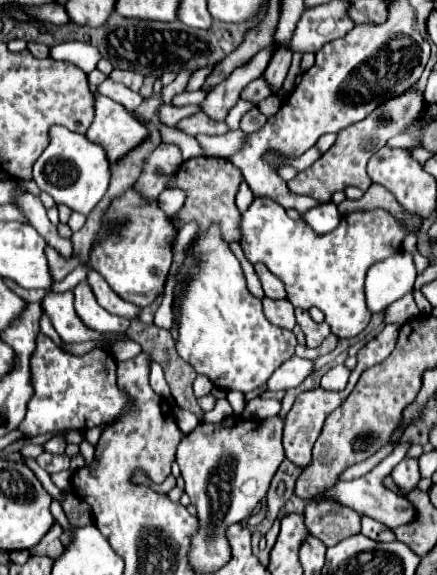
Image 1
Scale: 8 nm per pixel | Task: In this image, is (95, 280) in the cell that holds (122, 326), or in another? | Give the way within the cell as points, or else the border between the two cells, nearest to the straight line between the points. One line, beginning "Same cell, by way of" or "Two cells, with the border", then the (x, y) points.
Two cells, with the border (86, 281), (90, 285), (98, 304), (104, 310), (131, 321)

